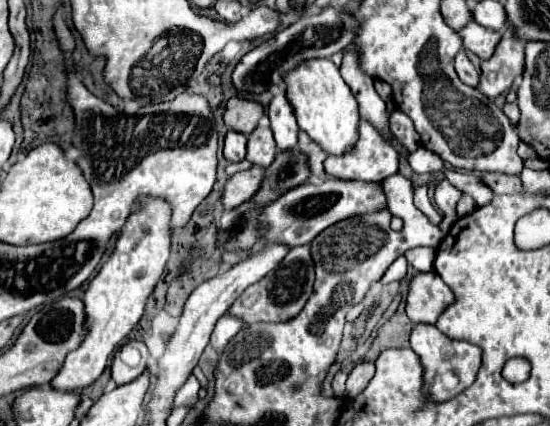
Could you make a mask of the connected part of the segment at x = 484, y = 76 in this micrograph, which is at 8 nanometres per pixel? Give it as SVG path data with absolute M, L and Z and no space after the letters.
M511 30L505 32L501 42L497 44L493 56L481 62L481 84L479 90L487 94L487 98L497 98L507 92L515 78L519 78L525 70L523 42L515 42L515 34Z

